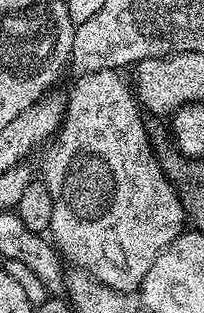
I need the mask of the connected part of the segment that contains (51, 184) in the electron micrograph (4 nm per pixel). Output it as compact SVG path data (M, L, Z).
M104 70L81 75L74 82L78 88L78 94L68 94L62 128L56 135L56 141L49 147L49 149L51 148L50 155L46 158L46 167L43 168L40 178L41 181L45 182L48 192L52 196L52 224L50 225L48 234L59 255L71 267L80 269L85 274L92 275L97 282L104 284L108 288L123 292L134 292L141 287L148 268L152 268L152 264L160 256L160 252L168 249L178 239L178 235L183 233L184 226L182 226L182 222L184 224L187 221L187 213L183 209L177 189L172 185L171 179L167 178L162 170L162 165L158 163L158 154L152 145L151 135L146 135L146 126L142 123L144 114L140 109L140 103L133 89L128 85L127 79L125 82L121 78L122 76L121 73Z

